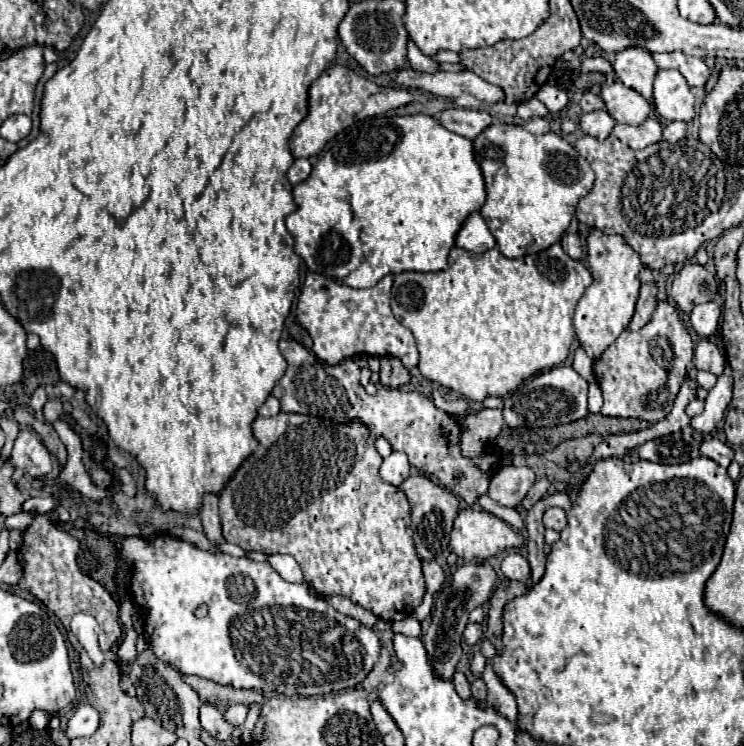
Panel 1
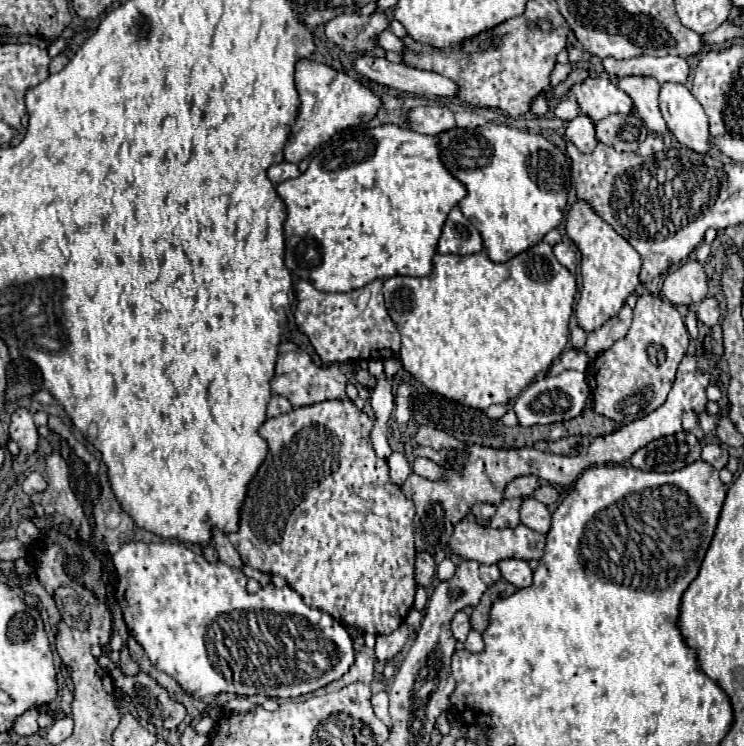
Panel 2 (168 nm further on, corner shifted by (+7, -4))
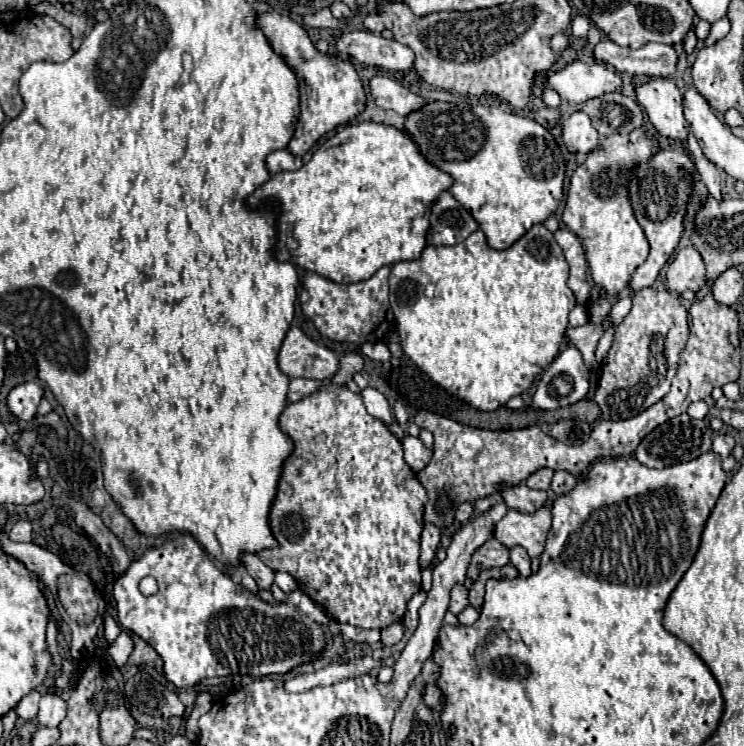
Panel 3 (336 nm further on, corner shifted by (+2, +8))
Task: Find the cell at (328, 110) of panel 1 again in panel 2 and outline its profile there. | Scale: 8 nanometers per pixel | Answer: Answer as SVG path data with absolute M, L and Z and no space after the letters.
M299 60L295 68L295 84L299 92L299 114L291 128L291 136L285 144L285 160L301 162L307 158L317 146L327 142L335 132L359 126L361 122L369 122L375 118L379 108L383 106L381 98L375 96L369 88L365 88L359 80L339 72L327 64L319 64L313 60Z

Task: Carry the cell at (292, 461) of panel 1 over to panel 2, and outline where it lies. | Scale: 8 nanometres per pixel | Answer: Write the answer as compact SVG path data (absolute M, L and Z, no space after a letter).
M327 400L321 404L305 406L291 410L283 416L269 418L263 422L259 428L259 436L267 440L269 452L267 458L263 460L261 468L253 476L247 488L247 496L241 504L239 510L239 530L227 534L235 550L239 552L243 564L249 564L251 568L265 572L265 574L279 574L287 580L287 584L305 600L307 606L319 608L327 614L331 614L335 620L339 620L343 626L355 626L363 632L371 634L391 634L399 628L399 624L407 618L409 610L413 608L413 598L415 598L415 576L413 576L413 564L415 564L415 544L413 544L413 516L415 516L415 506L405 494L401 492L399 486L393 486L389 480L389 466L385 460L377 458L369 440L369 432L373 428L373 422L367 414L363 414L351 400Z

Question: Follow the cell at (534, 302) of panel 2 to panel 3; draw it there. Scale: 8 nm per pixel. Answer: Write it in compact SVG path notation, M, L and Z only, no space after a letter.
M542 224L532 226L518 242L514 242L510 248L506 250L494 250L486 244L484 232L476 230L474 234L470 234L464 242L454 244L454 246L432 246L428 244L420 258L416 260L402 260L396 262L392 266L390 272L390 308L396 316L396 326L398 326L398 334L400 334L400 346L404 350L404 354L422 370L426 372L438 386L442 386L444 390L452 392L454 396L458 396L460 400L468 402L470 406L478 408L478 410L496 410L500 406L504 406L512 396L520 396L524 392L528 392L536 378L544 372L544 368L558 356L560 346L564 342L564 332L568 328L568 312L570 308L576 306L576 298L574 292L570 292L568 284L568 264L564 260L562 248L558 248L552 232L548 232Z

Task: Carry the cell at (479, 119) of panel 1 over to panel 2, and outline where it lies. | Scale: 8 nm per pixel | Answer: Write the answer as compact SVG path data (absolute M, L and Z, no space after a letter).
M417 106L409 112L409 126L415 132L439 136L441 132L457 128L455 116L445 106Z

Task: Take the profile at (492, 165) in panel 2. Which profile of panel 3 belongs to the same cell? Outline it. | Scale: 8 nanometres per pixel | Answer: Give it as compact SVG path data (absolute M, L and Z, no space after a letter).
M430 102L426 104L426 108L420 108L418 112L410 112L410 116L406 116L404 120L404 130L408 132L408 136L414 140L414 144L418 144L418 150L422 152L422 156L434 164L436 168L440 168L442 172L450 174L454 178L454 184L448 188L448 192L474 216L474 220L478 222L480 230L488 236L488 246L494 248L494 250L504 250L504 248L510 248L520 236L524 236L534 224L540 224L544 222L548 216L554 214L554 210L558 208L560 200L562 200L562 182L564 182L564 158L562 158L562 152L558 148L558 144L554 142L554 138L550 136L550 132L540 126L536 120L532 118L522 118L522 116L516 116L512 112L502 112L500 108L496 106L470 106L470 108L464 108L464 104L454 104L454 102Z

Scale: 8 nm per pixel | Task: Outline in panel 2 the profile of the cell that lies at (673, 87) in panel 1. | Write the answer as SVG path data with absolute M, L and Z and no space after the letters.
M663 84L659 92L659 108L667 128L683 146L695 152L707 152L711 148L707 116L683 84Z

